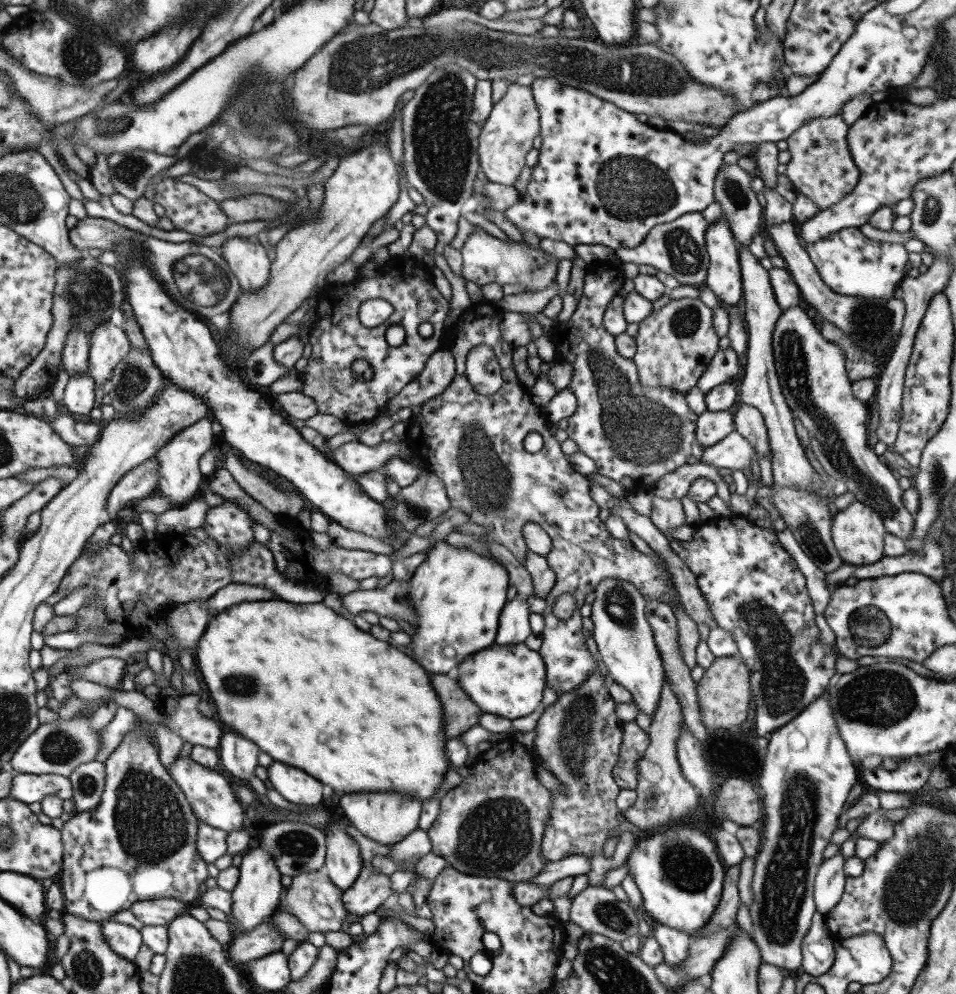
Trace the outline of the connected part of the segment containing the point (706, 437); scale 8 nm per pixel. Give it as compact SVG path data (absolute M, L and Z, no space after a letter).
M733 410L705 411L695 418L695 441L704 447L723 440L734 431Z

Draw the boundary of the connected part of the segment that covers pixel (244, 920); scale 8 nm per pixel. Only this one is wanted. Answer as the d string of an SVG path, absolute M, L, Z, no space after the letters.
M260 843L243 853L238 865L237 883L231 890L231 916L237 924L237 929L232 930L233 933L247 932L257 924L265 923L278 908L284 889L279 883L280 875L269 850L265 850Z

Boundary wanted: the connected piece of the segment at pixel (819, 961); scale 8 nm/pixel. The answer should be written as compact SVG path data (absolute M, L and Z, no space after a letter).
M815 911L801 942L800 966L805 973L819 976L829 970L835 956L834 941L827 930L824 915Z

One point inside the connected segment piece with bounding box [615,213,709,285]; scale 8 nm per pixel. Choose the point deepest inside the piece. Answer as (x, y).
(678, 248)

